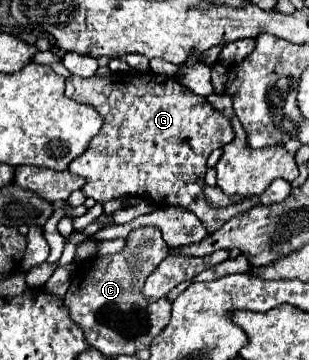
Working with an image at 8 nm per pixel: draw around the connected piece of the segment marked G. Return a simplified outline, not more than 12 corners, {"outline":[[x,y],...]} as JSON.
{"outline":[[70,76],[104,118],[68,166],[104,204],[182,206],[208,234],[206,160],[234,128],[172,76]]}

